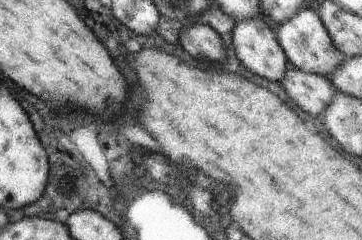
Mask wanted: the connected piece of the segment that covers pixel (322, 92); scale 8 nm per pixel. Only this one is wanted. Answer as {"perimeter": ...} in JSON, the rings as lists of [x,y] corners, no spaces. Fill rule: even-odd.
{"perimeter":[[[290,63],[280,83],[293,103],[313,117],[321,117],[336,92],[329,76],[303,72]]]}

